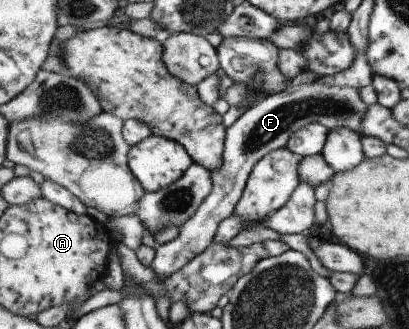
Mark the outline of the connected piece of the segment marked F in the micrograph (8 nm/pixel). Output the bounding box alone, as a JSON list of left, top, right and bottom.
[152,81,369,284]

